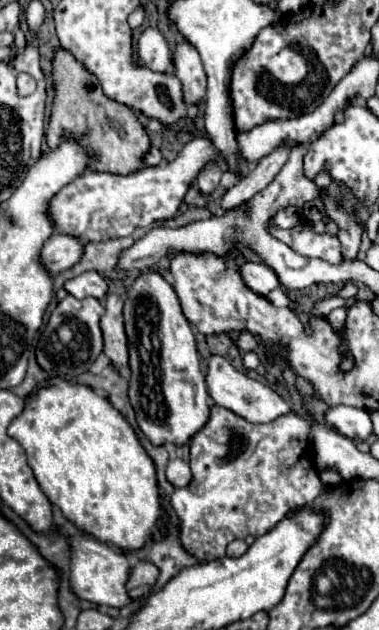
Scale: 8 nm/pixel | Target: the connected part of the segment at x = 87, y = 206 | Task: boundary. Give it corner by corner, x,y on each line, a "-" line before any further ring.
209,137
191,139
179,155
165,165
141,167
129,175
85,171
73,183
63,187
51,201
51,215
55,219
55,231
73,235
81,241
107,241
127,237
135,227
149,227
155,221
175,217
185,193
195,183
199,171
211,161
225,161
215,149

